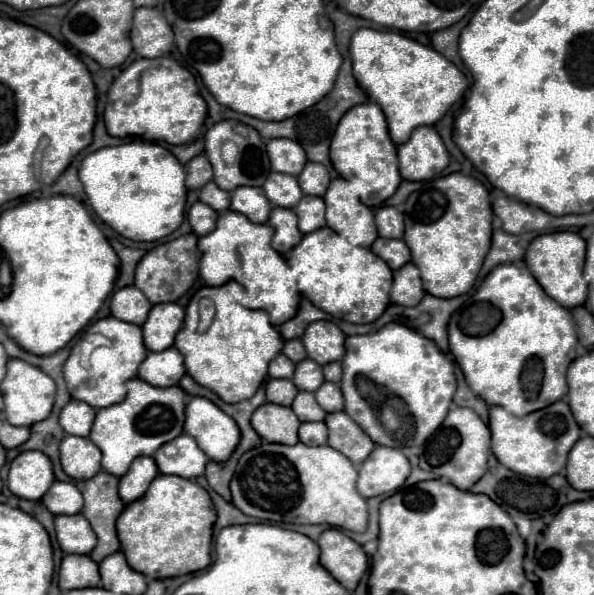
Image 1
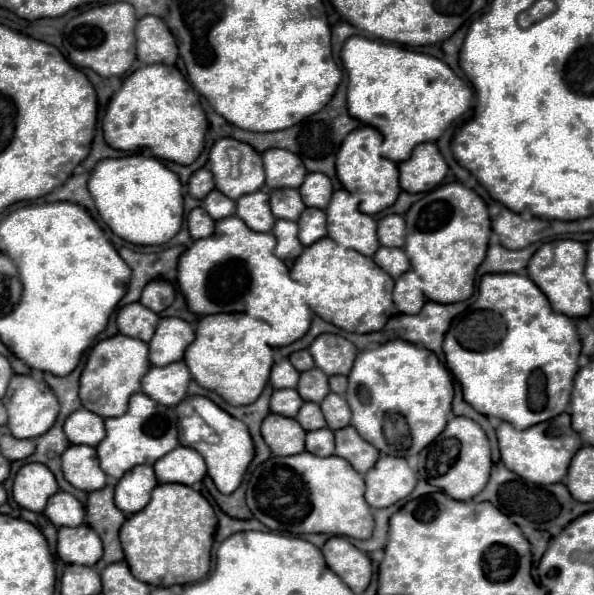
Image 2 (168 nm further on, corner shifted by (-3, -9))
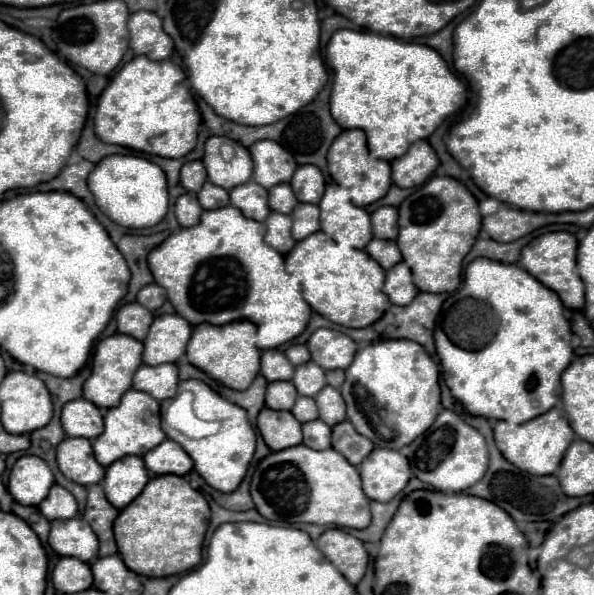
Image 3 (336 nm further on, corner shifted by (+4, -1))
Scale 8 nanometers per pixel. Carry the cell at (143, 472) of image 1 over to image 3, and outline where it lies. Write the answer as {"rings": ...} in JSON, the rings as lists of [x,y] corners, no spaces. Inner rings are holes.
{"rings":[[[129,456],[129,458],[121,458],[121,462],[113,462],[113,466],[107,468],[103,490],[109,502],[121,510],[141,494],[147,482],[149,482],[149,474],[145,470],[143,458]]]}

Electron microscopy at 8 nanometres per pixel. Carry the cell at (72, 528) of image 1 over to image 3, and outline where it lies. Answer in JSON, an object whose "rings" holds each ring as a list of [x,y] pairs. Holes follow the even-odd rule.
{"rings":[[[81,518],[69,520],[53,520],[49,546],[59,552],[59,556],[73,556],[83,562],[89,562],[97,556],[97,536],[93,534],[91,526]]]}

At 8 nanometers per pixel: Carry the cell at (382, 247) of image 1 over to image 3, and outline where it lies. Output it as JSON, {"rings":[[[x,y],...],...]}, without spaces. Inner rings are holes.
{"rings":[[[373,238],[369,242],[369,246],[365,248],[365,252],[377,260],[381,264],[383,270],[389,270],[393,268],[397,262],[401,262],[401,252],[397,248],[397,242],[385,242],[385,240],[379,240],[379,238]]]}

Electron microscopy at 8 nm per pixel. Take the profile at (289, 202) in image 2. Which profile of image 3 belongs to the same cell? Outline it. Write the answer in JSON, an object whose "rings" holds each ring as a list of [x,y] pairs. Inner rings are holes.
{"rings":[[[277,184],[269,190],[269,208],[271,210],[281,212],[281,214],[291,214],[295,204],[297,204],[297,198],[289,184]]]}

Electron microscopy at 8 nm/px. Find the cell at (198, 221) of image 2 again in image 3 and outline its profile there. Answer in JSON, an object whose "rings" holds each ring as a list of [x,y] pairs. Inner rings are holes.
{"rings":[[[187,192],[187,194],[177,198],[177,202],[175,202],[175,216],[177,216],[177,220],[179,220],[179,224],[183,228],[197,226],[201,214],[203,214],[203,208],[199,206],[197,196],[193,192]]]}

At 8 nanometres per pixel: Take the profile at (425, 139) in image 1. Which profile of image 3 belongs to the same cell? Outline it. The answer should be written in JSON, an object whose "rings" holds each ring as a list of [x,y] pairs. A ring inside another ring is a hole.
{"rings":[[[417,140],[407,150],[405,156],[395,158],[391,162],[392,183],[399,188],[415,188],[425,183],[425,180],[439,166],[439,158],[427,140]]]}

